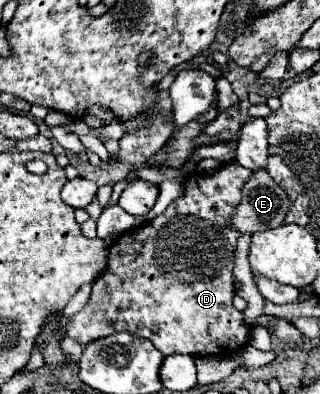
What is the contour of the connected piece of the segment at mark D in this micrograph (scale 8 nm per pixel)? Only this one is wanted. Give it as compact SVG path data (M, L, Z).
M237 161L225 163L211 173L189 173L183 183L183 195L177 197L165 213L149 221L147 225L135 227L121 233L109 249L109 265L99 279L93 283L93 291L85 307L71 317L67 335L61 341L65 365L77 365L83 349L107 335L129 331L133 335L151 339L163 355L187 353L199 355L231 355L243 347L249 339L249 327L243 321L243 313L231 303L235 295L233 267L239 231L233 227L231 217L235 205L241 201L241 187L251 177L251 169Z

